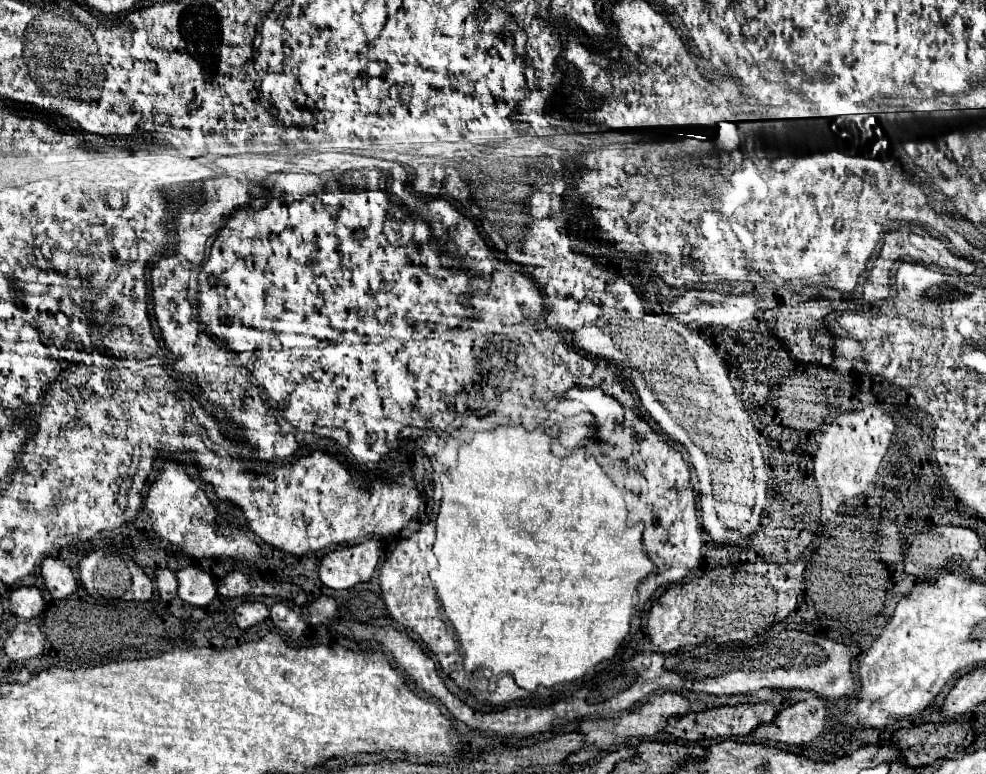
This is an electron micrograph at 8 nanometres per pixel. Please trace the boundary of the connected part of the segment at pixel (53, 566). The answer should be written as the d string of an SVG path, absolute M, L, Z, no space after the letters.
M46 558L42 562L42 576L46 580L46 588L52 594L52 598L68 598L78 592L80 584L68 564L56 558Z

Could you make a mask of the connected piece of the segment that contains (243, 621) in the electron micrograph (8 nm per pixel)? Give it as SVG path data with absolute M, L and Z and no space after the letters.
M242 602L236 612L234 612L234 618L236 618L236 624L240 628L250 628L254 624L260 624L264 622L266 618L270 616L270 610L264 602Z

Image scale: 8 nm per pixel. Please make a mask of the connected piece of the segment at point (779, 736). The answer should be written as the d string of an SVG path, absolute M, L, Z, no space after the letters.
M808 698L778 712L778 716L756 728L758 740L776 740L792 746L808 744L826 730L828 706L820 698Z

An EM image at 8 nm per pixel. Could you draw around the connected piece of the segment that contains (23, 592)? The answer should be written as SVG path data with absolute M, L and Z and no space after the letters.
M36 586L16 588L10 596L10 612L22 620L32 620L40 616L46 608L42 592Z

